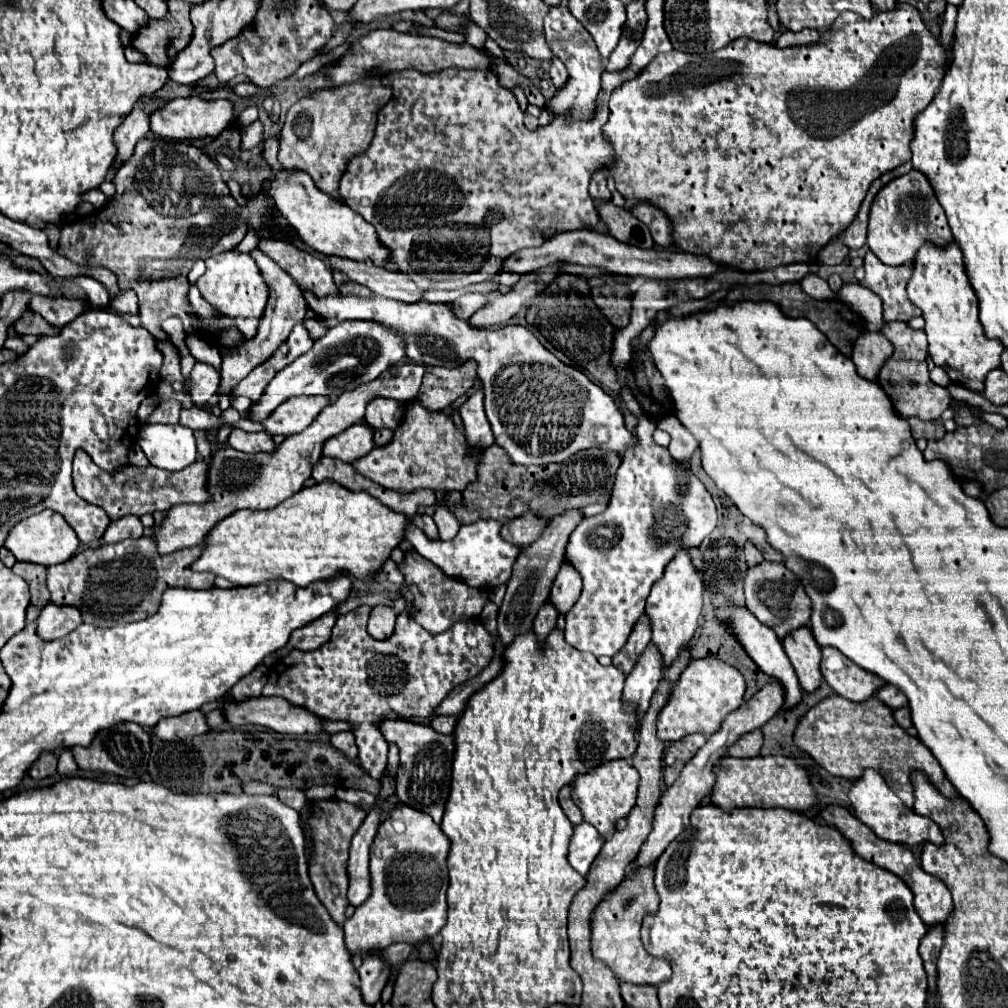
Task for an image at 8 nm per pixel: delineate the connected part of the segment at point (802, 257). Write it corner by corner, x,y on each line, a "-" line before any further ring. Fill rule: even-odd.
897,5
893,11
877,11
871,21
853,11
841,13
835,19
835,25
831,25
831,29
825,31
817,43
803,47
779,49
771,43
767,45
751,39
735,39
727,47
707,55
689,55
683,51
659,53
635,79
623,83
611,95
611,115
603,127
605,137
615,149
615,163
609,167
609,173
615,179
617,191
625,197
629,211
637,203
647,201
649,205
655,205
657,209
663,207
669,213
673,223
673,245
685,253
705,255
721,267
745,273
767,271
791,263
811,263
831,239
851,225
871,183
883,173
911,161
909,145
911,133
915,133
913,121
931,103
941,87
945,75
943,65
943,45
933,37
921,19
921,13
911,5

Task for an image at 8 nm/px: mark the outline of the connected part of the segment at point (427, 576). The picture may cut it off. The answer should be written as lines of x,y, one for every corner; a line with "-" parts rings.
411,551
411,553
405,555
405,563
399,565
399,569
405,573
405,577
407,577
407,589
415,597
415,607
417,607
415,621
419,621
427,631
441,633
441,631
449,629
457,621
477,619
481,615
485,603
489,601
487,591
483,591
483,589
471,589
471,587
463,585
461,581
447,577
441,569
437,569
431,561
423,559
415,551

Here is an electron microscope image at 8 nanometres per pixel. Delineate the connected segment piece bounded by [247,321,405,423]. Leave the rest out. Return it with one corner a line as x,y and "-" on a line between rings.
343,321
341,325
329,329
313,347
297,357
291,365
281,369
273,381
267,385
263,397
255,401
249,409
249,419
259,423
267,413
273,413
283,401
299,395
327,395
339,397
345,391
355,389
361,383
375,381
385,369
397,365
405,359
403,337
391,333
379,323
371,321

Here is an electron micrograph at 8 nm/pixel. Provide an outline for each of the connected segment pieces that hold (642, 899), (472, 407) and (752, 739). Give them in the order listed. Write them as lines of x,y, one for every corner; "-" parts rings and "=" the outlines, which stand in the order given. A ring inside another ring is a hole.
649,865
647,869
639,869
635,877
625,877
623,885
615,887
615,891
607,893
605,901
595,909
595,917
591,917
591,945
595,959
607,963
619,981
627,981
633,985
659,985
671,977
669,961
657,959
643,949
639,929
641,921
647,913
657,913
659,897
653,887
655,869
-
627,897
635,897
635,901
627,901
=
475,391
467,403
463,405
463,411
461,413
461,419
465,423
465,433
467,433
467,441
473,445
473,447
479,447
479,449
487,449
491,447
495,441
493,441
493,431
491,431
491,425
485,417
485,411
483,411
483,391
=
757,729
757,731
743,735
735,745
731,745
729,755
731,757
755,757
759,755
761,745
763,745
763,733
761,729

